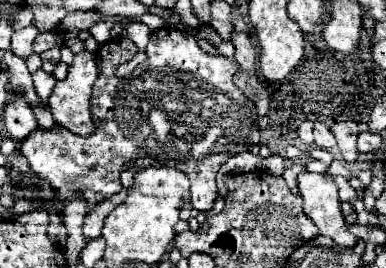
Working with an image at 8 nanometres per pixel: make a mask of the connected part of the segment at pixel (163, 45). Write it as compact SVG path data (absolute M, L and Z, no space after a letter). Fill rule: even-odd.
M161 27L151 33L149 45L145 49L145 63L129 61L137 55L137 47L133 41L115 37L99 47L95 53L99 79L93 85L93 119L97 123L97 131L89 137L73 135L65 127L53 127L49 131L37 129L25 141L21 141L19 151L27 157L29 167L45 177L51 187L57 191L59 211L63 213L63 201L71 197L73 191L83 193L89 201L89 207L103 201L105 197L119 193L119 173L121 167L137 157L141 151L157 151L157 161L169 167L177 167L189 175L191 181L191 205L199 211L209 211L217 199L217 173L227 159L241 151L249 151L255 143L259 143L259 125L257 125L257 107L243 95L241 89L233 83L233 75L239 71L239 63L227 57L213 57L205 53L193 35L185 35L173 27Z

